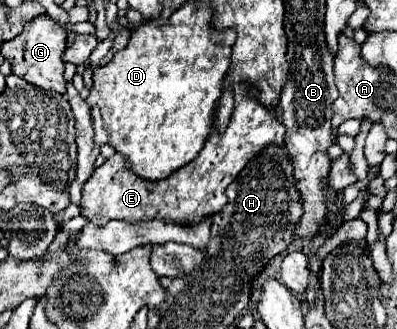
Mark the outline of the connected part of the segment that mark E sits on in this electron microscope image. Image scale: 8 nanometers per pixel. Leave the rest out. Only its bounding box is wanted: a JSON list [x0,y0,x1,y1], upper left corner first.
[82,82,286,224]

